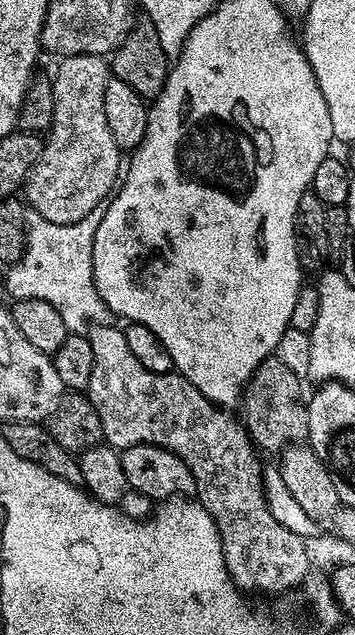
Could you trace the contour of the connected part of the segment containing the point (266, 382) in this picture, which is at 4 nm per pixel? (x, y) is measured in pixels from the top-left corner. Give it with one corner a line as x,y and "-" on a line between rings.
275,357
263,359
242,388
242,422
249,439
261,452
279,453
308,438
308,405
300,396
302,379

